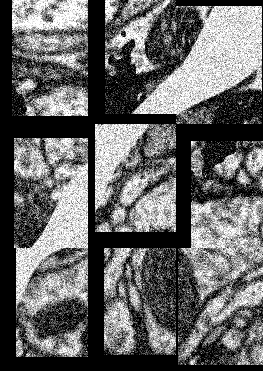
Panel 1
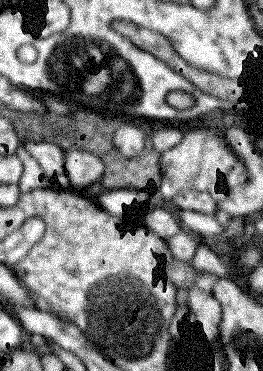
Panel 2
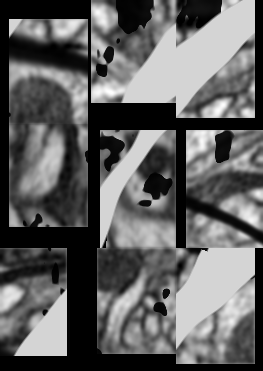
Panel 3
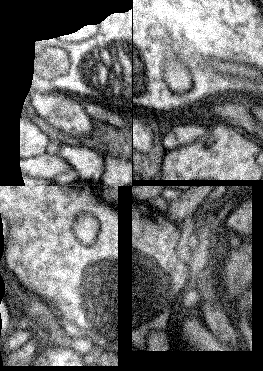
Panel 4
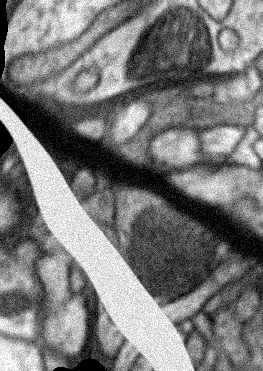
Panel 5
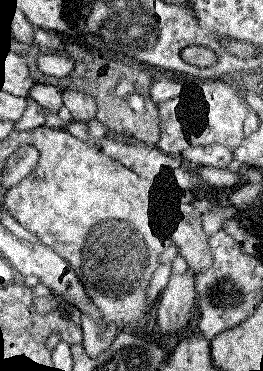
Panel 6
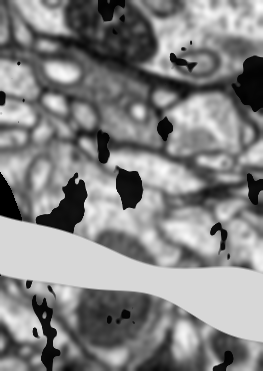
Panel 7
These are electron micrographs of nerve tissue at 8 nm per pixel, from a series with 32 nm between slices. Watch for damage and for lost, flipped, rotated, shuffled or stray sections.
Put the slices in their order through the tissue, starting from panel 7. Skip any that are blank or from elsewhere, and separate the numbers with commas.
7, 6, 1, 2, 5, 3, 4

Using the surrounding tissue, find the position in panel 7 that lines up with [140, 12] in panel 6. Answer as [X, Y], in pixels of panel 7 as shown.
[139, 23]

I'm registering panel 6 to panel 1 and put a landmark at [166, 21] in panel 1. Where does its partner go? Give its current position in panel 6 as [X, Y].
[133, 7]

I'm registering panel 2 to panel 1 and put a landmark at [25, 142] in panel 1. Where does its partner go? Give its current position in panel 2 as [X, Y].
[241, 182]

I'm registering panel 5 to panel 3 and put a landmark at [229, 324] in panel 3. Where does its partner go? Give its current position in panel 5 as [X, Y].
[126, 215]

